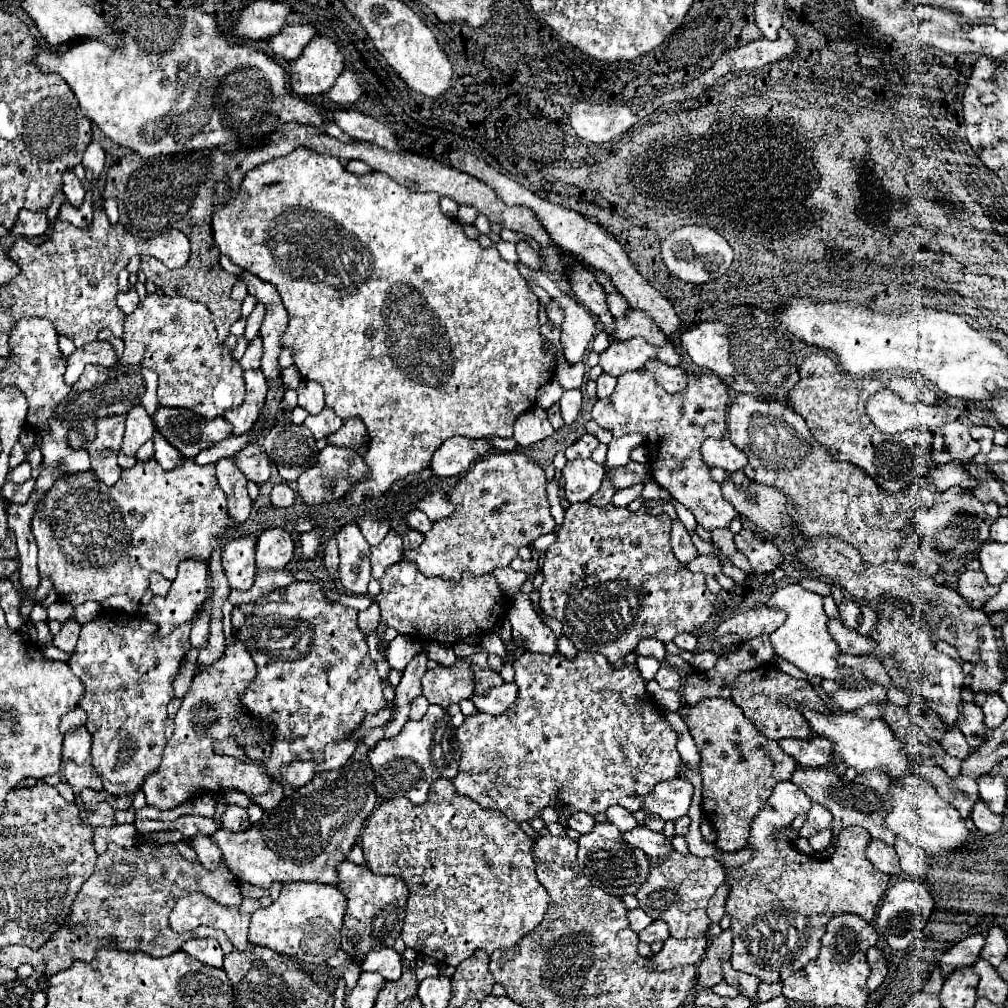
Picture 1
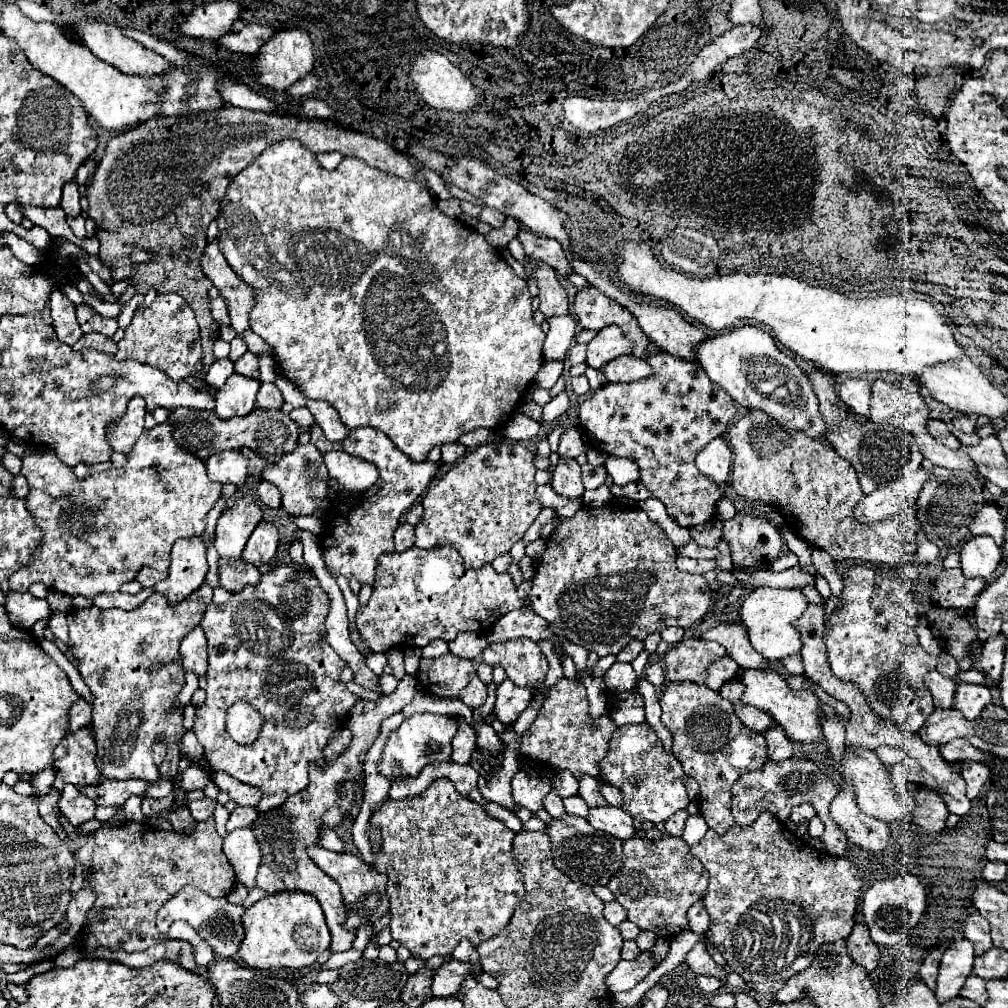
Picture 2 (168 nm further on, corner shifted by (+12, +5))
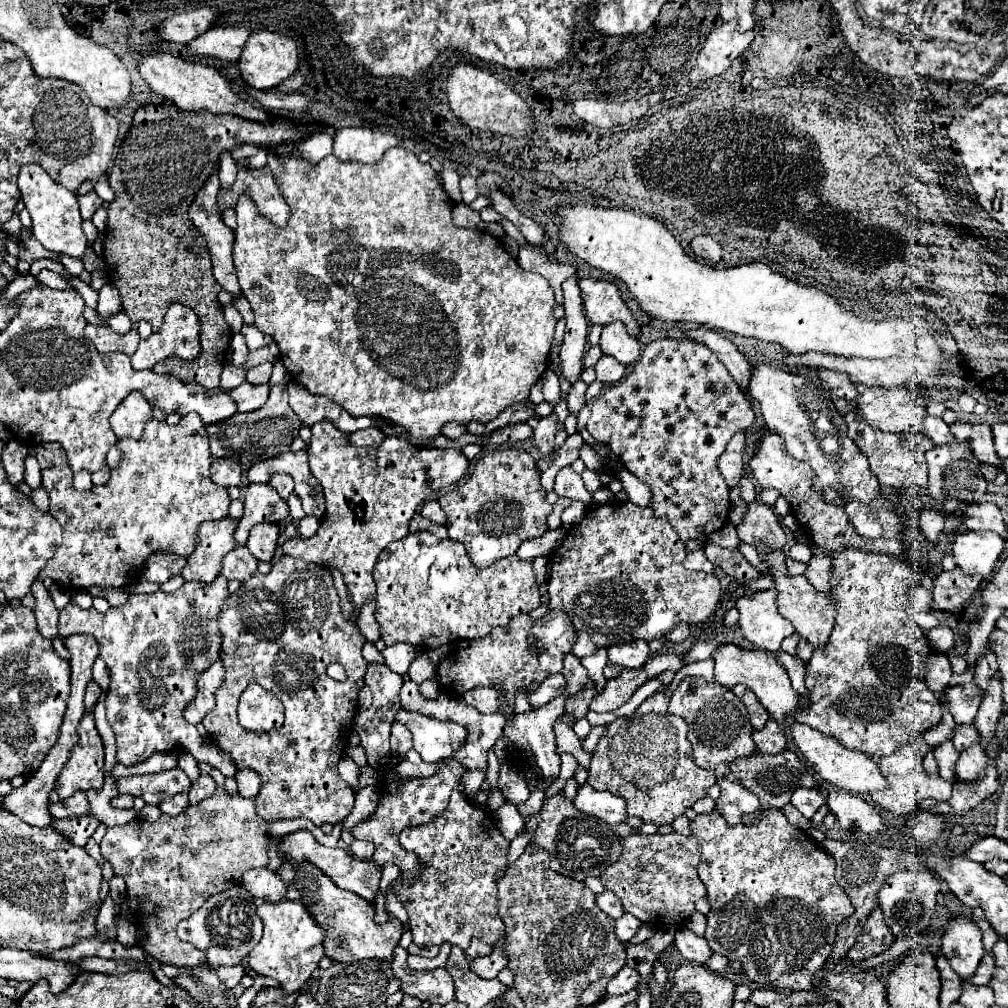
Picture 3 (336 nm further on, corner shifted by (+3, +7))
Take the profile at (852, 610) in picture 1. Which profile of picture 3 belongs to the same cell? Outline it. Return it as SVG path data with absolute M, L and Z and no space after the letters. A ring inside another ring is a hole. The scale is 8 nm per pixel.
M813 557L809 561L809 569L805 571L805 577L817 591L827 591L829 579L831 579L831 559L829 557Z

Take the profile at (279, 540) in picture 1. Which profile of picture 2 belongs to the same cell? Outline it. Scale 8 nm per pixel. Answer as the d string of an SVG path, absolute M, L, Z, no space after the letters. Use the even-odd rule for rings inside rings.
M262 521L254 529L254 533L250 535L250 539L246 543L246 549L242 553L242 559L260 567L276 555L276 549L278 549L278 531L272 523Z

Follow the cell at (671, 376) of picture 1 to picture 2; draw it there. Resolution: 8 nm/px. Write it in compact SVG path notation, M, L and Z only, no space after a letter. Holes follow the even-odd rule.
M622 355L622 357L610 361L608 365L604 365L600 371L606 375L608 383L630 383L630 381L652 375L648 361L638 359L634 355Z

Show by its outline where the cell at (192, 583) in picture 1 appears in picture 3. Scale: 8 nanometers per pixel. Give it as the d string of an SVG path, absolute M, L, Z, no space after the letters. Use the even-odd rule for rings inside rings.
M229 517L201 523L197 531L199 543L195 545L195 551L187 557L187 565L181 571L185 581L209 585L219 575L223 555L229 549L237 547L233 543L235 527L237 527L237 521Z

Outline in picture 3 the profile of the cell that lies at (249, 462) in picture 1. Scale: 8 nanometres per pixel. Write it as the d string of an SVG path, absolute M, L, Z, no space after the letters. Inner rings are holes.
M213 459L211 479L215 485L221 487L241 485L241 477L243 477L243 469L235 459Z

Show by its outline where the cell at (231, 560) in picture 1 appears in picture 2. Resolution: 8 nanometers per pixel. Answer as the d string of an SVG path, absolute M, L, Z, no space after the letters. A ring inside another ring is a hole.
M240 495L220 515L216 525L216 551L220 557L240 559L244 545L256 525L262 521L262 509L254 495Z

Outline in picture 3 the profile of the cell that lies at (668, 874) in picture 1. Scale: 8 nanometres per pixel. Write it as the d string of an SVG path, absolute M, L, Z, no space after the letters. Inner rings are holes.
M669 833L669 835L627 835L621 839L623 841L623 855L617 863L613 863L611 867L607 867L607 871L601 875L603 885L613 891L621 901L623 901L623 909L631 915L635 915L641 923L649 923L653 929L661 929L661 927L679 927L683 925L685 919L691 917L691 913L695 911L695 903L707 895L705 885L701 883L699 875L697 875L697 863L701 861L701 847L699 841L689 835L677 835L677 833Z

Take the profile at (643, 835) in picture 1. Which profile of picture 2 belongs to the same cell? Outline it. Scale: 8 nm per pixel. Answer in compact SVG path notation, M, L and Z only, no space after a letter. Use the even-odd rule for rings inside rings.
M606 805L606 807L600 807L600 809L590 807L586 819L594 829L604 831L608 835L614 835L622 841L626 841L634 835L632 817L630 817L628 811L624 811L620 807L612 807L612 805Z

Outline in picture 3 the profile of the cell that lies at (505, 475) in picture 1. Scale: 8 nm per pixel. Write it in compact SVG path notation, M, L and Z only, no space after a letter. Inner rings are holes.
M523 449L487 451L463 479L447 493L439 495L439 505L447 515L447 533L467 547L469 559L477 567L487 567L501 557L513 555L525 539L541 537L547 531L551 503L539 483L535 459Z

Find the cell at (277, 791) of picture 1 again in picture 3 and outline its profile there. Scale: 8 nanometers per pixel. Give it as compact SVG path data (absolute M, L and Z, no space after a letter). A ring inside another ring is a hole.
M237 771L235 779L237 779L237 787L239 787L241 797L247 797L247 799L257 797L257 793L261 789L261 779L257 777L257 773L253 773L253 771Z

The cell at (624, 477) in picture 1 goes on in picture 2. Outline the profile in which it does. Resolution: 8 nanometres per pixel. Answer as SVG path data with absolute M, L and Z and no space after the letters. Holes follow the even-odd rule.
M586 463L582 467L582 483L584 483L584 489L596 489L604 483L606 479L606 469L600 465L600 467L594 467L590 463Z

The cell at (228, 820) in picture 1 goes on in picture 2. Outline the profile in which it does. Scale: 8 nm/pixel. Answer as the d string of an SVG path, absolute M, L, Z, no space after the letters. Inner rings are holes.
M204 797L204 799L200 799L200 801L190 801L190 803L188 803L188 809L190 809L190 813L192 813L192 817L194 817L196 821L206 821L206 819L210 819L212 813L214 813L214 807L216 807L216 801L212 801L212 799L208 799L208 797Z

